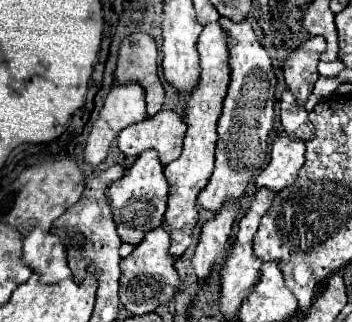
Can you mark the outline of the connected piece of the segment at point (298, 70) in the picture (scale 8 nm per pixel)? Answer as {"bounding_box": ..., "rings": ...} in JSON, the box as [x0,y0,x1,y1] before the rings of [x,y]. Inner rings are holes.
{"bounding_box":[284,35,326,105],"rings":[[[318,35],[310,37],[302,45],[298,45],[298,49],[294,49],[292,55],[288,55],[288,59],[284,63],[286,85],[300,105],[304,105],[308,101],[312,87],[318,81],[316,65],[320,61],[320,53],[324,49],[326,49],[324,37],[318,37]]]}

